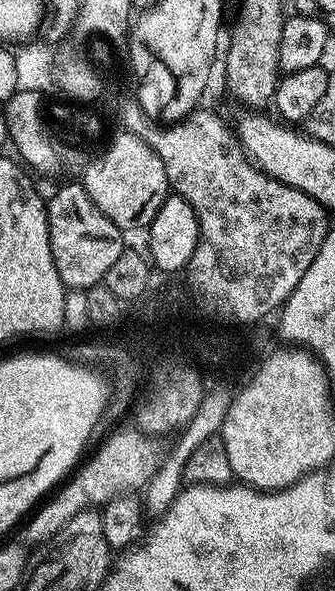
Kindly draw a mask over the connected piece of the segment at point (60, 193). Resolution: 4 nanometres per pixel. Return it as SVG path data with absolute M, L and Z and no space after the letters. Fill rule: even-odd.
M83 182L68 183L53 193L47 200L48 232L50 233L50 253L54 257L54 269L58 269L58 277L65 288L74 291L87 291L104 282L106 272L114 266L114 260L124 252L125 236L90 201L90 193L86 193Z

